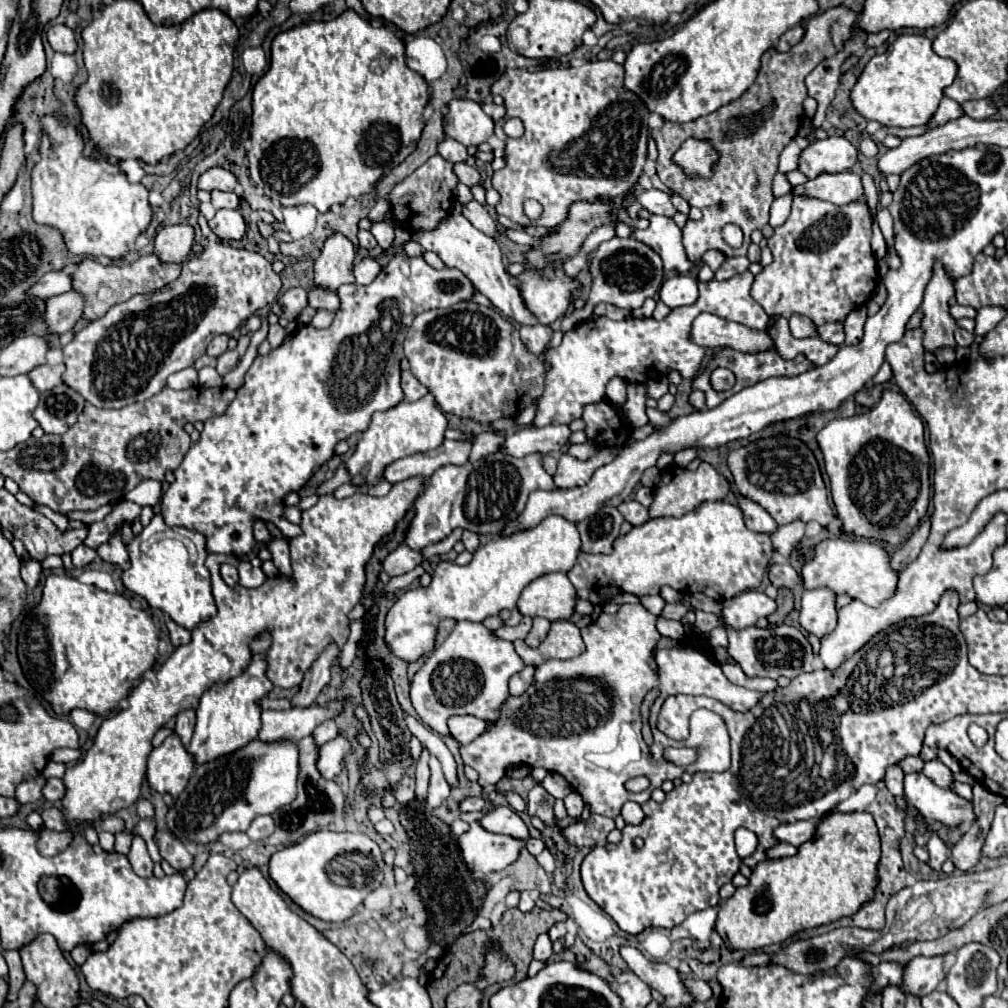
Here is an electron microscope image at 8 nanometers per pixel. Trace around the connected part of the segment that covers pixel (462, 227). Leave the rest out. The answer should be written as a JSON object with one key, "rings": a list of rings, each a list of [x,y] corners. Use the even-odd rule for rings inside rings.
{"rings":[[[452,212],[448,218],[440,220],[434,230],[414,230],[412,240],[420,242],[424,250],[436,252],[448,268],[460,270],[472,282],[472,286],[482,292],[506,318],[512,318],[518,324],[536,324],[536,318],[532,318],[532,314],[524,310],[524,302],[520,298],[520,292],[516,290],[514,278],[504,268],[500,246],[494,242],[494,238],[474,228],[462,214]]]}

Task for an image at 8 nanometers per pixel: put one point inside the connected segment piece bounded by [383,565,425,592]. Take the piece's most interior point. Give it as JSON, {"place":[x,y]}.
{"place":[401,582]}

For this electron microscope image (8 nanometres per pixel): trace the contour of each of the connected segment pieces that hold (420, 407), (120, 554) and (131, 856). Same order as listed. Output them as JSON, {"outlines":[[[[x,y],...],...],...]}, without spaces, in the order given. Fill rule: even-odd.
{"outlines":[[[[426,394],[424,398],[420,398],[416,402],[404,400],[390,410],[376,412],[372,416],[368,430],[362,434],[356,450],[344,462],[346,470],[350,474],[350,484],[376,486],[378,482],[382,482],[382,474],[384,474],[386,466],[392,464],[394,460],[438,448],[444,440],[446,428],[448,428],[448,420],[442,414],[442,410],[436,406],[432,394]]],[[[112,536],[106,544],[98,546],[96,552],[104,562],[110,562],[110,564],[116,564],[116,566],[128,564],[128,552],[126,552],[126,546],[124,546],[120,536]]],[[[140,836],[132,838],[132,848],[128,852],[128,860],[132,864],[132,870],[138,876],[142,876],[142,878],[150,878],[152,876],[152,864],[154,862],[152,862],[152,858],[150,858],[150,854],[146,850],[146,844],[144,844],[144,840]]]]}

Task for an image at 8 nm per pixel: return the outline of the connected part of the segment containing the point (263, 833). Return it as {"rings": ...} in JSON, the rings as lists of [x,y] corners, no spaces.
{"rings":[[[258,816],[252,824],[250,824],[250,828],[248,828],[248,838],[250,840],[266,840],[270,834],[272,834],[272,830],[274,830],[274,820],[272,820],[272,816]]]}

